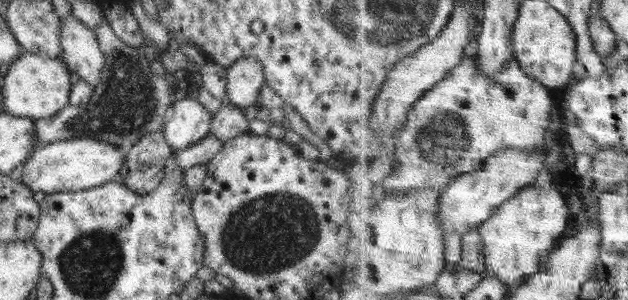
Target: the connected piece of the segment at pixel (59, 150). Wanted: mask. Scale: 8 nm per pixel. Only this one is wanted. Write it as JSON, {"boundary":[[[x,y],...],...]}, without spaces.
{"boundary":[[[83,138],[54,141],[45,146],[35,147],[27,161],[16,170],[16,181],[27,186],[32,193],[65,193],[94,188],[115,179],[115,175],[123,167],[125,155],[121,147],[101,140]]]}

